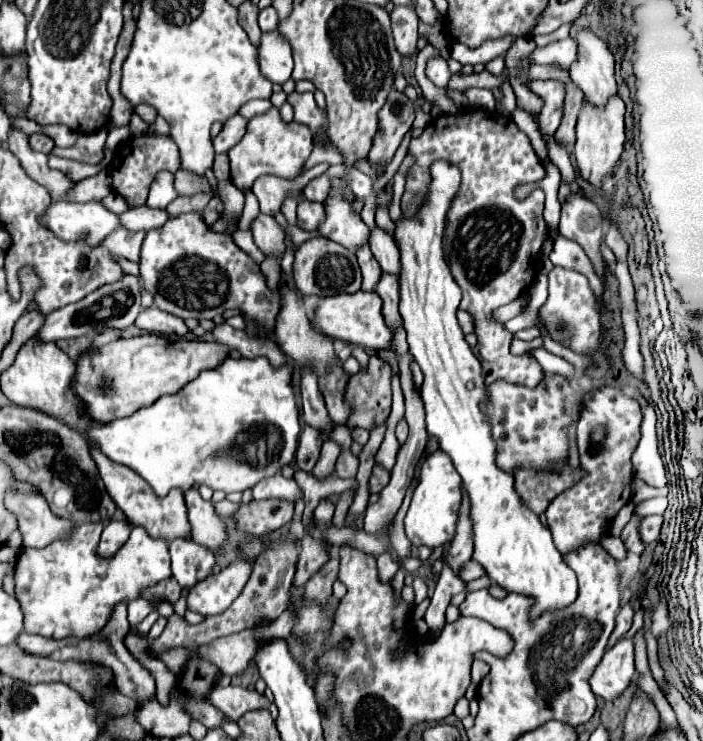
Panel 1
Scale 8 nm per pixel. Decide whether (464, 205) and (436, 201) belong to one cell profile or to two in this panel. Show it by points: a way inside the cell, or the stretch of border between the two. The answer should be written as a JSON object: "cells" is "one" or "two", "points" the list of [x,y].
{"cells":"two","points":[[457,165],[462,172],[461,187],[448,213],[443,242]]}

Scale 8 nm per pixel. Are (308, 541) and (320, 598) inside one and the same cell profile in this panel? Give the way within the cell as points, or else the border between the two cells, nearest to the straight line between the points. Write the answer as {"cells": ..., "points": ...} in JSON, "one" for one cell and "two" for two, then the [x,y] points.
{"cells":"two","points":[[301,590],[305,587],[305,584],[307,584],[307,582],[314,575],[316,575],[316,573],[330,560],[331,557]]}

